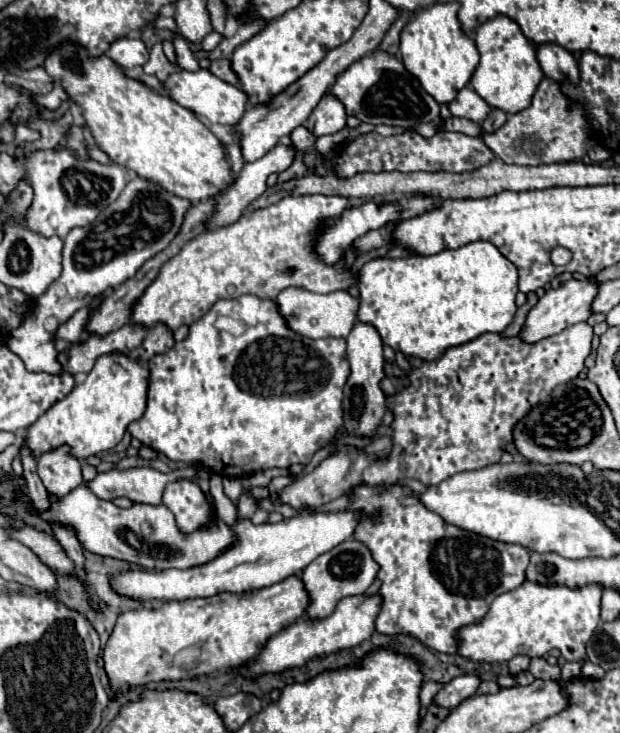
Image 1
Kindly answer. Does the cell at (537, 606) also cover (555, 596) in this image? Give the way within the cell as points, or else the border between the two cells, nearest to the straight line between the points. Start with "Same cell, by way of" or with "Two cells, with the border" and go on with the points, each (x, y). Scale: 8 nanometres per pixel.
Same cell, by way of (539, 610)

